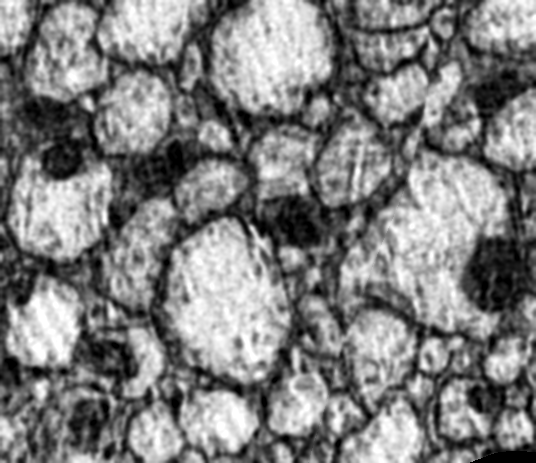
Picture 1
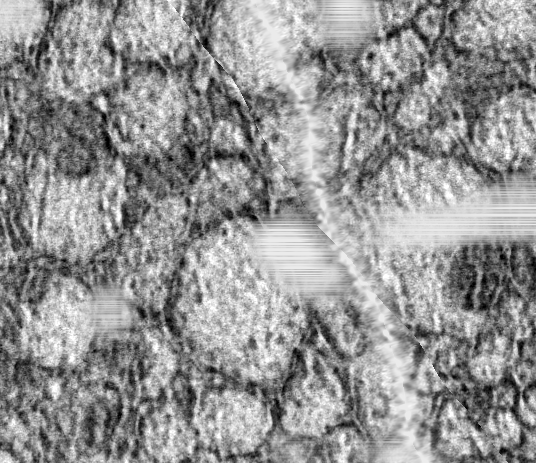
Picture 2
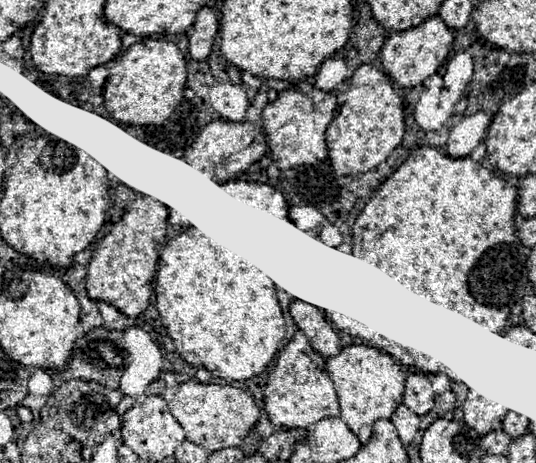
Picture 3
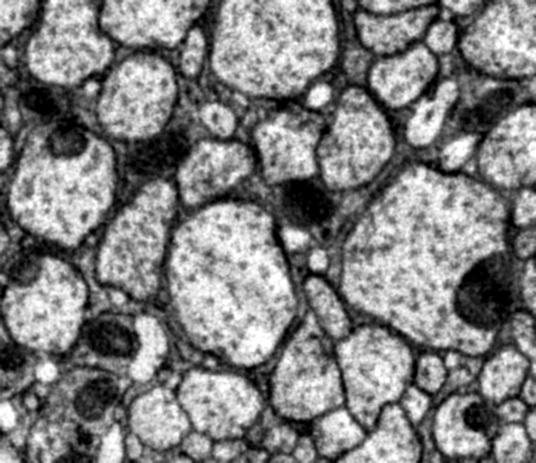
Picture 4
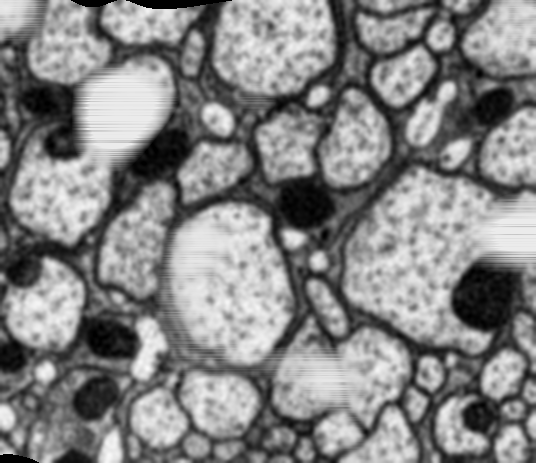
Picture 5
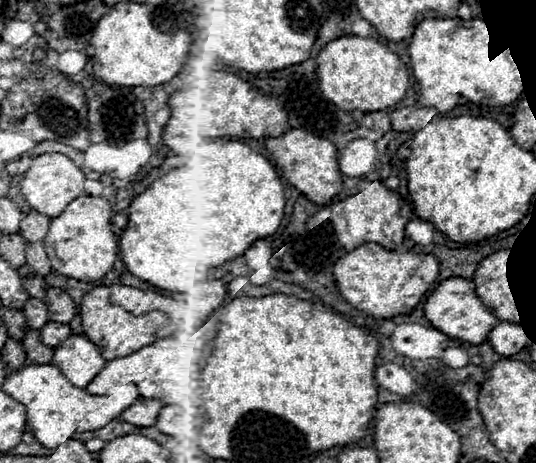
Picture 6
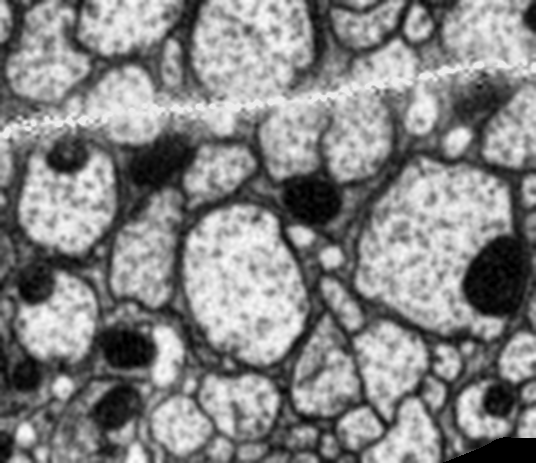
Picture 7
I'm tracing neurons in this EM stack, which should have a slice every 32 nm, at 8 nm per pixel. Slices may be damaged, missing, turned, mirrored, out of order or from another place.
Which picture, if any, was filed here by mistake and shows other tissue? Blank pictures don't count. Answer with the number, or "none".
none

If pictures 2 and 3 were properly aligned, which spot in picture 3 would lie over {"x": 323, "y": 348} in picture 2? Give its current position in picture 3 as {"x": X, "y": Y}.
{"x": 303, "y": 348}

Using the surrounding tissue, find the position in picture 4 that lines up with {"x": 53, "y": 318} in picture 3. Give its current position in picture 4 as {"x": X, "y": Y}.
{"x": 62, "y": 302}

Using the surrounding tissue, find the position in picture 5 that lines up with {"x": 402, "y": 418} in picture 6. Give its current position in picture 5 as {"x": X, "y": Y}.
{"x": 494, "y": 156}

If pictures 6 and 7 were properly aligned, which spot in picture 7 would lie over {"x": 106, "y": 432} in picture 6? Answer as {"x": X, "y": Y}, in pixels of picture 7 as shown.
{"x": 449, "y": 431}

